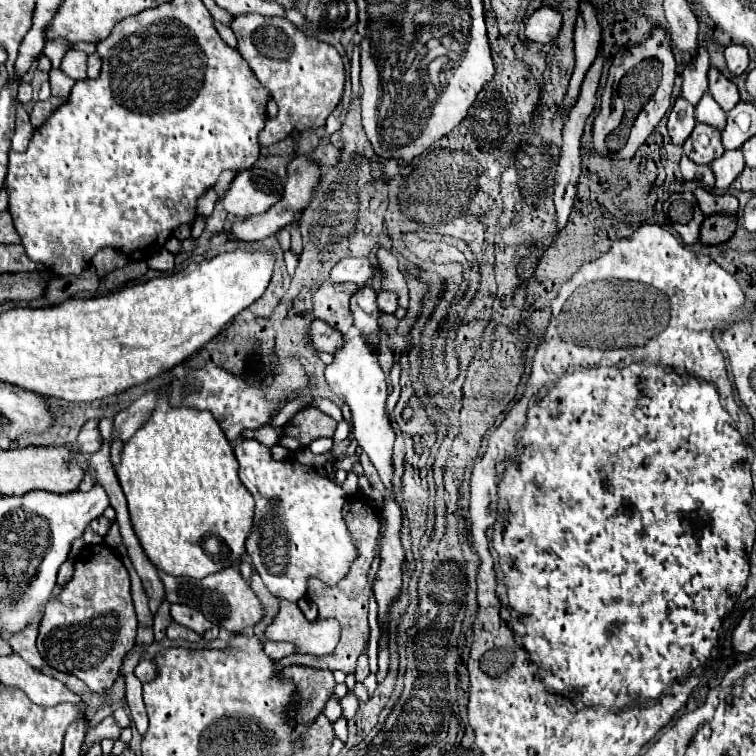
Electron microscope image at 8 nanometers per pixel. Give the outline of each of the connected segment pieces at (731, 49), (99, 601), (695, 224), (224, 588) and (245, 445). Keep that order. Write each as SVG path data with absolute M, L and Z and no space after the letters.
M728 45L724 51L730 73L742 75L748 67L748 49L744 45Z
M88 551L76 565L62 593L46 603L38 651L50 667L72 673L92 691L102 693L114 685L124 655L136 645L138 621L130 595L130 575L114 551Z
M696 209L696 211L694 211L694 217L692 217L686 225L676 223L674 229L676 229L676 233L684 239L684 243L694 243L694 241L698 241L698 237L700 237L700 225L702 225L702 221L704 221L704 213L702 213L700 209Z
M230 567L228 571L212 573L208 575L208 583L192 583L192 579L170 577L166 573L160 573L160 579L166 587L166 601L198 609L208 621L212 621L216 627L224 627L228 633L242 633L242 629L254 627L264 619L264 605L242 579L238 569Z
M256 439L236 443L234 455L240 463L240 481L256 501L254 527L246 541L246 551L268 591L278 599L296 603L306 595L310 577L318 577L326 585L342 581L358 557L356 541L342 517L344 489L318 471L288 463L294 459L276 461L270 447Z

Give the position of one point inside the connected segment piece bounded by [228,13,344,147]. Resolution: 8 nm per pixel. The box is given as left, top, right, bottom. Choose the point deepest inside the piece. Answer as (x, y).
(305, 76)

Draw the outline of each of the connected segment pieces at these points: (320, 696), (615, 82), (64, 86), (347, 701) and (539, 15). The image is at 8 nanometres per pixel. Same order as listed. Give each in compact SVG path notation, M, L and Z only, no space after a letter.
M290 665L284 675L292 677L296 683L294 703L298 703L298 725L306 725L310 719L318 717L334 693L336 681L332 671L312 669L304 665Z
M652 27L648 39L636 43L634 47L620 49L610 65L610 75L602 91L600 113L592 127L596 151L608 157L632 157L666 115L674 77L676 59L666 29Z
M50 69L50 89L52 89L52 95L54 97L68 97L70 95L70 89L74 85L72 79L68 79L64 73L60 73L58 69Z
M354 693L346 695L340 705L342 705L342 717L344 717L346 721L350 721L350 719L356 715L356 711L358 711L358 701L356 701Z
M540 7L534 15L526 21L526 37L534 43L550 43L558 37L562 27L562 15L552 7Z

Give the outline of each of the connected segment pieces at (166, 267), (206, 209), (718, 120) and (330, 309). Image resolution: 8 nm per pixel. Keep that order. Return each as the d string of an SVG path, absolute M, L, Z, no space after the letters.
M160 249L154 257L148 259L148 265L158 271L172 271L174 269L174 255L168 253L166 249Z
M208 189L208 191L204 193L204 197L198 199L196 211L198 211L198 215L206 215L206 217L208 217L208 215L212 213L214 205L216 205L216 193L214 193L212 189Z
M704 93L704 97L696 105L696 119L700 123L714 125L716 129L722 129L726 125L726 113L722 111L722 107L714 101L710 93Z
M324 283L314 293L312 313L346 335L354 325L350 311L350 295L354 295L358 289L360 285L356 283Z

